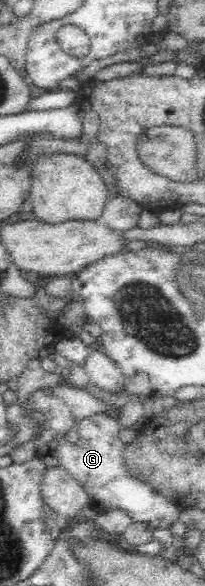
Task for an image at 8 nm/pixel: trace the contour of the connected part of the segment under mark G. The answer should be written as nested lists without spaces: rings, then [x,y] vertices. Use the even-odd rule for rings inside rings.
[[[35,390],[23,403],[24,413],[37,411],[44,413],[45,421],[39,425],[40,435],[37,437],[39,457],[47,468],[59,466],[68,470],[76,481],[88,492],[88,507],[97,513],[109,509],[123,510],[134,522],[151,523],[159,521],[160,527],[171,528],[179,519],[180,508],[165,497],[153,492],[147,484],[138,481],[127,472],[123,462],[125,445],[118,435],[121,424],[116,416],[93,414],[90,419],[77,421],[73,419],[71,408],[58,397]],[[77,429],[79,439],[75,443],[67,441],[67,433]]]

